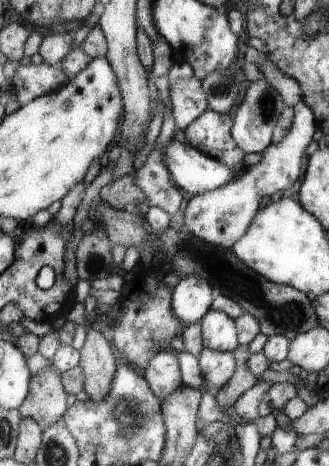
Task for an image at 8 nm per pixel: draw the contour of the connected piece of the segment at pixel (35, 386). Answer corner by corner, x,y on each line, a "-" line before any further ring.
53,365
31,376
30,392
17,408
23,418
34,419
42,429
62,419
67,409
67,393
62,374

